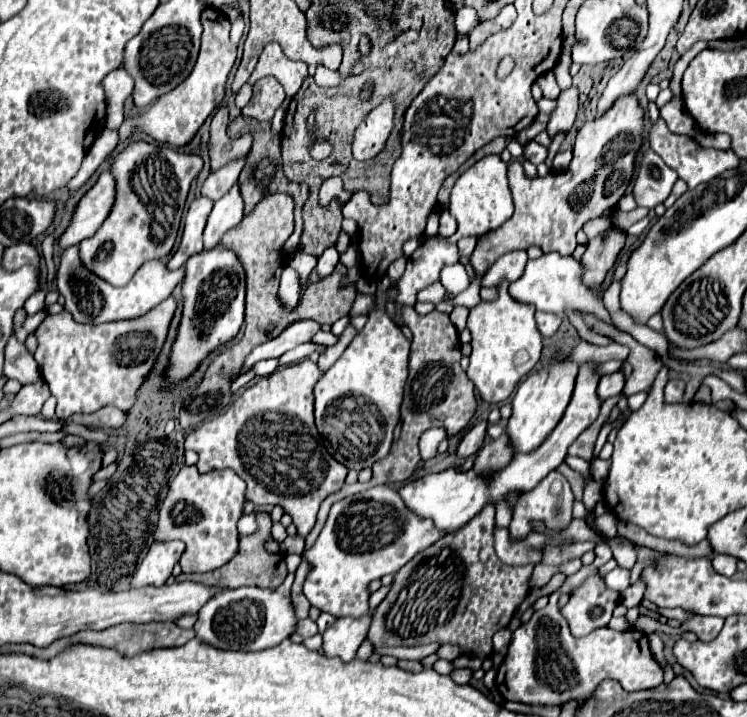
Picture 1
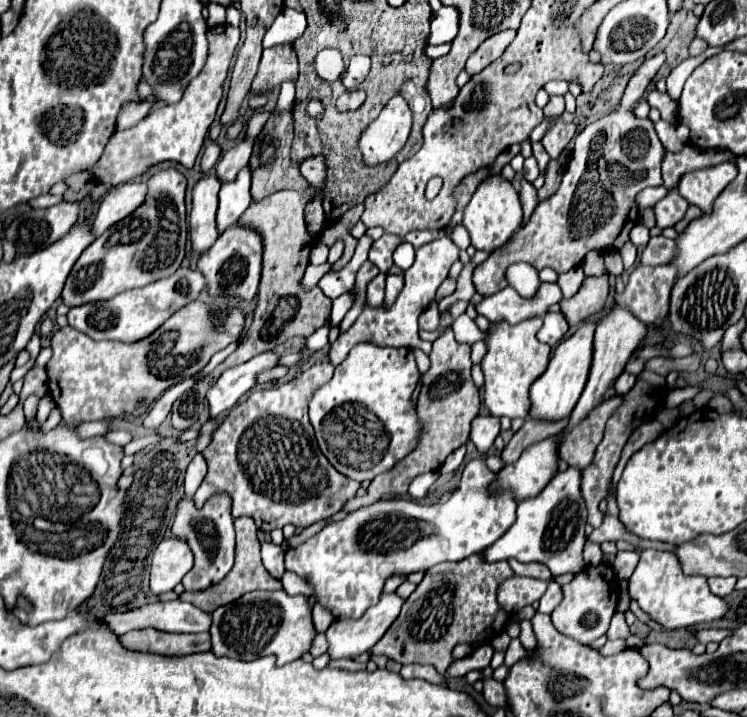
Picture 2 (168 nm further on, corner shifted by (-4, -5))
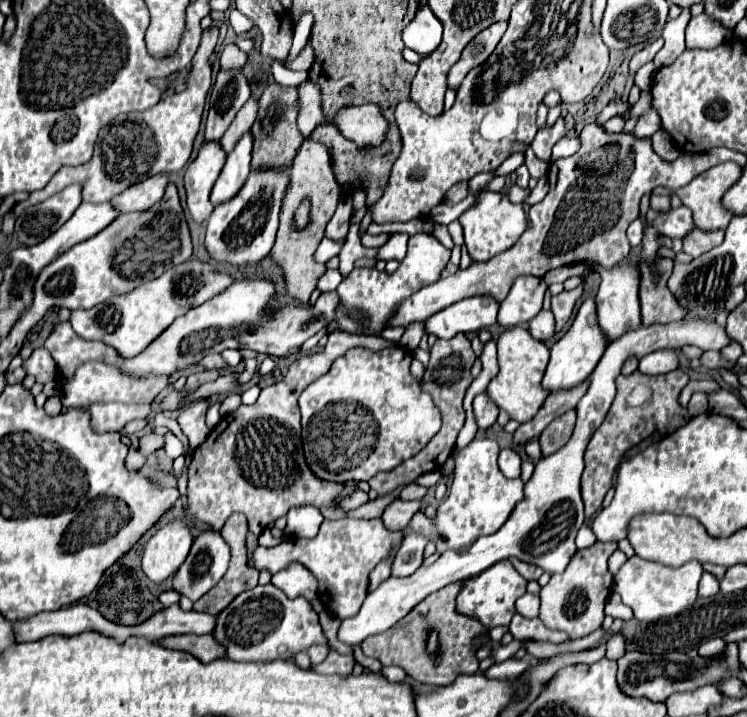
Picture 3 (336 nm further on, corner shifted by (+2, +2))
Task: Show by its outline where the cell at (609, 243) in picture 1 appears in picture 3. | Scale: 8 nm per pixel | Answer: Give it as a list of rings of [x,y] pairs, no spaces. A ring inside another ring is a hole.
[[[583,286],[575,288],[571,292],[565,290],[565,292],[551,298],[551,312],[555,316],[555,332],[559,332],[567,324],[567,320],[573,314],[573,306],[581,298],[581,294],[583,294]]]

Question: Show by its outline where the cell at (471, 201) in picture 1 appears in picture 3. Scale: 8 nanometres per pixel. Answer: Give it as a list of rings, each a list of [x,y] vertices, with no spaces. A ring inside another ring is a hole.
[[[483,192],[479,196],[479,202],[473,208],[469,208],[459,218],[459,222],[465,230],[465,248],[473,262],[485,262],[509,250],[527,228],[527,216],[523,212],[523,206],[511,204],[507,194],[501,192]]]

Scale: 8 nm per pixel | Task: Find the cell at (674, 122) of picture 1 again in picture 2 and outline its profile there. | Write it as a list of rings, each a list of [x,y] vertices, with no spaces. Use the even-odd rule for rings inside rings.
[[[661,119],[655,123],[655,129],[667,151],[681,151],[689,139],[689,129],[679,121],[669,123],[669,121]]]

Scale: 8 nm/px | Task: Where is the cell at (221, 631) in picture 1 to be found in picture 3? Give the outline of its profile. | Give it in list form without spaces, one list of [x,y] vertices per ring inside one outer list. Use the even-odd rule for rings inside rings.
[[[273,584],[257,586],[239,594],[219,616],[213,632],[215,640],[227,648],[227,656],[231,660],[245,662],[271,662],[271,660],[289,660],[297,652],[307,650],[313,644],[323,644],[325,636],[321,632],[321,624],[317,612],[311,602],[303,596],[287,598]]]

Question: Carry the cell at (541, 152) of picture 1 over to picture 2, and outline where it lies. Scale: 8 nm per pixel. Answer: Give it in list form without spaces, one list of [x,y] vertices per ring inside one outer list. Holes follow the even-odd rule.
[[[531,155],[529,159],[525,159],[525,167],[523,167],[523,177],[527,181],[535,181],[539,177],[539,165],[537,165],[537,159]]]

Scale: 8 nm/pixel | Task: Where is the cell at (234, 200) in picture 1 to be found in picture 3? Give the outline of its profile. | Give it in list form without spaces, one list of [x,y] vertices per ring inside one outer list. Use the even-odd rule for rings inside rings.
[[[251,130],[245,132],[235,148],[227,154],[227,162],[211,190],[211,202],[221,204],[227,202],[235,192],[239,192],[239,186],[245,184],[247,174],[251,170],[251,148],[253,148],[253,134]]]

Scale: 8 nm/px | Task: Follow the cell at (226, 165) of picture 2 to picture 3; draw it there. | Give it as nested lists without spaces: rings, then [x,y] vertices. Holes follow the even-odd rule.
[[[251,96],[251,98],[243,104],[243,108],[237,112],[235,120],[231,122],[231,126],[227,128],[227,132],[225,132],[223,138],[221,138],[221,146],[223,146],[225,152],[231,152],[231,148],[237,144],[239,136],[241,136],[243,132],[247,132],[247,128],[253,126],[255,116],[257,116],[257,110],[259,110],[259,100],[257,100],[255,96]]]

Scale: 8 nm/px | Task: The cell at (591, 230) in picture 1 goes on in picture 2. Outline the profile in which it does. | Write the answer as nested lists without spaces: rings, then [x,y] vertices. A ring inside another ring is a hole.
[[[617,251],[604,253],[604,262],[607,271],[616,277],[616,291],[622,293],[625,289],[625,284],[621,277],[623,261],[620,253]]]

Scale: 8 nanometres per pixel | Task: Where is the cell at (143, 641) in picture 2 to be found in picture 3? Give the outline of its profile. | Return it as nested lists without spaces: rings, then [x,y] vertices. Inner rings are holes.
[[[187,634],[187,636],[167,636],[159,644],[165,646],[165,648],[171,648],[171,650],[189,652],[197,660],[201,660],[203,664],[217,660],[217,658],[227,658],[227,652],[219,646],[219,642],[211,634],[205,634],[205,636],[191,636],[191,634]]]

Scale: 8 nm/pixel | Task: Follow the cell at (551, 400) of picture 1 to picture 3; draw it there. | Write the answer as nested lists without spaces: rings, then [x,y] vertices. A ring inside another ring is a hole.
[[[585,298],[577,316],[575,316],[575,320],[573,320],[573,324],[571,324],[571,328],[551,348],[551,360],[549,360],[545,378],[543,378],[543,388],[553,392],[555,388],[571,388],[571,386],[583,382],[595,370],[595,366],[601,360],[609,342],[611,340],[603,334],[603,330],[599,328],[599,322],[597,322],[595,298]]]

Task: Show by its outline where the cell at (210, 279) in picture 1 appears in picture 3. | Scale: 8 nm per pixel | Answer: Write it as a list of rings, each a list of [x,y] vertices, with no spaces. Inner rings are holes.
[[[261,168],[251,170],[243,188],[227,202],[217,204],[207,220],[205,246],[211,256],[229,266],[249,270],[255,268],[273,248],[279,228],[279,212],[289,188],[289,170]]]

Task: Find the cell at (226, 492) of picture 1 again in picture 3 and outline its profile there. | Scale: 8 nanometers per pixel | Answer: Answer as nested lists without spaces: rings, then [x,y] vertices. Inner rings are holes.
[[[207,530],[199,534],[187,560],[173,576],[173,590],[197,602],[207,594],[227,572],[229,546],[219,532]]]

